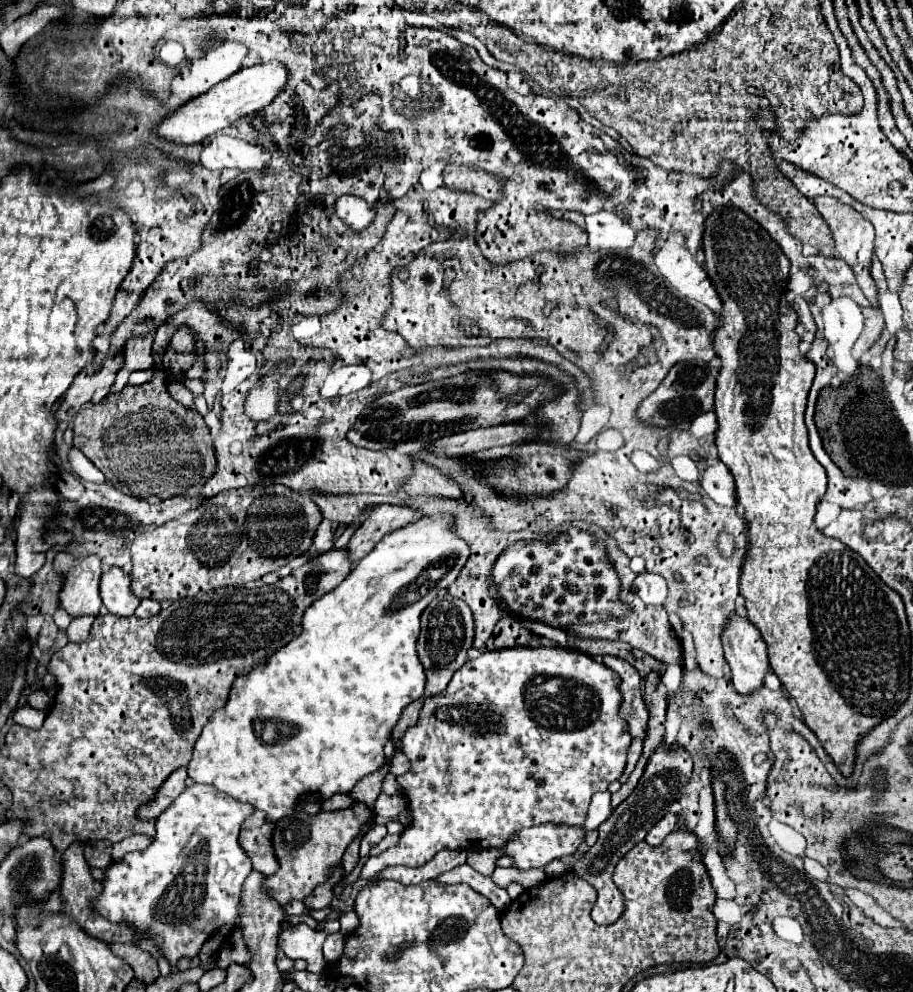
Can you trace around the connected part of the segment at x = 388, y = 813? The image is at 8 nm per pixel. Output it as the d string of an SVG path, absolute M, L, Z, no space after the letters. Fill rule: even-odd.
M382 793L376 799L376 805L374 805L376 815L386 817L386 819L398 819L402 809L406 809L406 799L402 795L386 795L386 793Z

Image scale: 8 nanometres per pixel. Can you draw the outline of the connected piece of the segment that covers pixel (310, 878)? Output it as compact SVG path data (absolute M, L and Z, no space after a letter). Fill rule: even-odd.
M354 803L342 811L318 811L314 815L300 813L282 817L274 829L274 851L280 863L280 869L266 879L266 889L280 905L286 905L292 899L308 897L318 885L322 885L334 867L340 865L346 847L356 839L368 833L368 823L374 819L374 813L364 803Z

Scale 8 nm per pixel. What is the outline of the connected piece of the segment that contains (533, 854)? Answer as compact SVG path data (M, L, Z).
M534 825L530 829L518 831L508 845L504 847L506 855L514 857L516 867L532 869L544 867L554 859L562 859L574 855L578 847L584 843L586 831L584 827L570 825Z

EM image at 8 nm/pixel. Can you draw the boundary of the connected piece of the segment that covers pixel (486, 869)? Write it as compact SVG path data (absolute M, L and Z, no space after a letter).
M482 849L482 851L468 851L468 865L474 867L478 873L482 875L492 875L492 871L496 869L496 861L502 857L504 853L500 849Z

